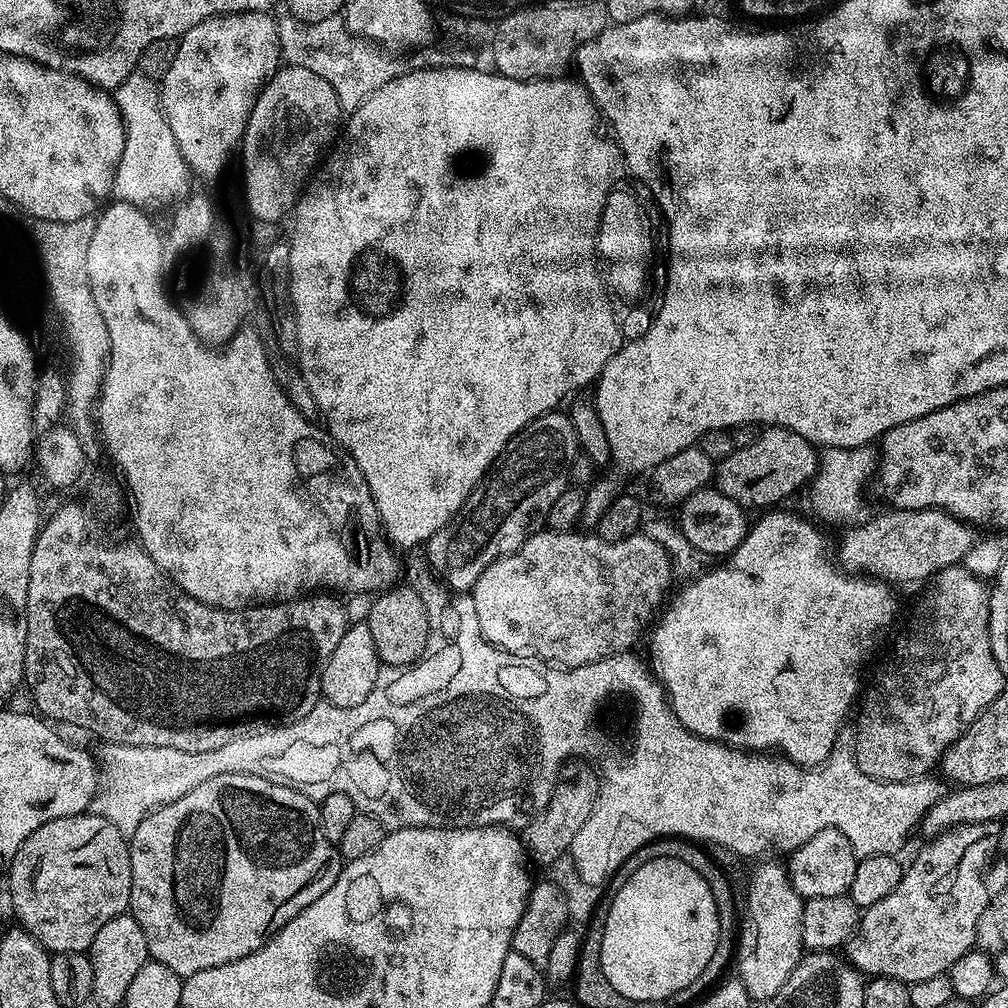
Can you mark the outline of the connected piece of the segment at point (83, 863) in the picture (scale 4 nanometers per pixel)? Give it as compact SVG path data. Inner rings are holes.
M81 814L54 818L26 842L14 854L12 866L6 873L8 879L7 899L12 902L12 910L19 927L47 948L49 953L82 952L87 953L89 946L94 942L94 934L110 922L110 918L125 915L132 903L132 871L130 870L129 841L106 818L95 814Z

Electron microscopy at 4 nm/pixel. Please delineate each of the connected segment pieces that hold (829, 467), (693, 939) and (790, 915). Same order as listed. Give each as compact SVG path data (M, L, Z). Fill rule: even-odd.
M863 444L862 446L854 446L853 448L826 448L819 453L816 461L816 472L812 475L810 483L807 485L808 500L812 503L812 512L817 516L815 519L821 525L833 524L839 530L847 529L849 526L855 525L861 519L860 511L864 508L864 483L868 478L877 471L878 468L878 452L872 444Z
M659 856L634 870L627 882L611 894L612 901L603 913L606 926L600 939L600 965L606 982L618 994L635 1000L665 1000L670 994L678 994L682 986L690 986L706 970L720 941L720 915L706 878L694 866L686 866L678 858Z
M760 864L748 884L748 917L743 917L738 932L738 979L744 983L753 1001L774 998L790 978L805 951L802 942L802 910L804 900L792 889L787 867L780 864Z

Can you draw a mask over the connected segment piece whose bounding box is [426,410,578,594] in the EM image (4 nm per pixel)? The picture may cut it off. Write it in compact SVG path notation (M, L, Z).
M563 411L547 412L531 420L502 450L502 454L488 467L487 476L483 476L474 486L474 490L460 507L460 512L452 517L451 522L442 530L438 530L426 541L428 563L437 577L453 593L467 593L476 584L476 579L499 556L509 556L527 542L534 532L545 527L550 506L554 506L558 494L569 488L568 471L572 459L578 453L574 426Z

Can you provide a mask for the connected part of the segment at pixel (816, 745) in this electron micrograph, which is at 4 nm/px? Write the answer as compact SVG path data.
M770 510L761 515L764 517L749 527L744 540L725 559L728 560L725 564L712 569L709 567L703 574L685 583L688 585L676 597L675 595L671 597L672 605L670 600L663 609L658 623L650 632L650 637L652 636L650 667L656 679L663 684L664 691L668 693L668 703L672 705L674 714L682 722L682 726L686 726L686 730L690 730L695 736L718 740L722 744L730 744L741 750L775 750L801 768L818 768L838 739L839 732L836 731L839 730L840 723L847 718L848 711L850 716L857 703L858 693L862 688L860 667L863 666L876 635L895 618L896 600L892 597L893 589L887 583L874 578L857 578L855 575L845 574L833 561L832 565L824 557L824 544L816 533L815 523L807 524L790 512L778 511L782 510Z

